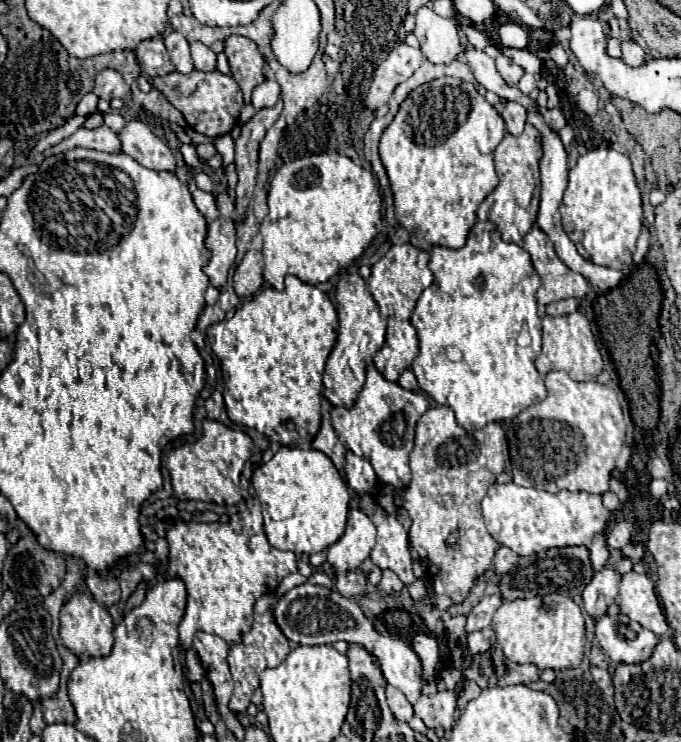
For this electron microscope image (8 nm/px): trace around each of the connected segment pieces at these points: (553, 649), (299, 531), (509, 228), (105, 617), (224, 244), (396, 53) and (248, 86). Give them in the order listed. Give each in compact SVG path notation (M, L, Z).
M544 595L532 599L504 601L492 623L504 655L514 663L532 663L538 669L578 667L584 657L586 630L580 607L566 595Z
M282 447L252 475L252 487L262 503L264 529L270 545L298 553L318 553L338 541L346 527L350 491L334 463L316 449Z
M526 123L524 133L518 137L506 133L502 143L494 149L494 163L496 163L496 173L500 177L500 183L480 203L478 219L480 221L488 219L496 223L496 227L502 233L502 239L508 243L522 243L524 235L536 223L538 201L540 201L540 169L538 169L540 157L542 157L542 135L530 123Z
M84 593L72 595L60 611L60 639L62 639L64 647L70 649L78 657L80 655L106 657L114 645L112 631L114 631L114 623L112 623L112 617L108 615L106 607L102 607L100 603L96 603L92 597L84 595Z
M222 191L216 195L216 205L220 215L214 219L214 223L208 225L206 231L206 249L210 249L212 257L210 263L204 267L204 273L208 275L210 283L222 291L228 271L236 257L236 231L234 231L234 201L230 199L228 191Z
M406 43L396 45L374 73L370 91L366 95L366 109L376 111L378 107L386 105L394 89L402 81L412 77L412 73L422 65L422 61L424 61L424 55L418 49Z
M230 35L224 41L224 53L228 57L232 77L238 81L242 89L244 103L250 104L252 89L264 81L264 75L262 75L264 59L258 47L248 37Z

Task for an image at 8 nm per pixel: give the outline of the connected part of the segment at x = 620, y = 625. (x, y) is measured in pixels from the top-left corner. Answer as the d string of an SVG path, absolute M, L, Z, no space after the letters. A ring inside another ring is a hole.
M606 615L596 621L596 639L614 663L632 665L646 661L660 637L630 621L626 615L618 615L616 619Z

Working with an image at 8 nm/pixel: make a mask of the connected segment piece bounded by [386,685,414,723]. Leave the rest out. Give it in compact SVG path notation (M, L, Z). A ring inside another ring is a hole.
M386 685L386 699L398 721L408 723L412 719L412 715L414 715L412 705L410 705L410 701L406 701L406 697L398 689L394 689L392 685Z

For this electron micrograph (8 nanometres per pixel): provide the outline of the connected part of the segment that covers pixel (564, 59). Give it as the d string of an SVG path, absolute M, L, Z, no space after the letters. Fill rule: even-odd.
M556 43L556 45L550 47L550 57L552 57L552 61L558 67L564 67L568 63L568 55L566 55L566 51L564 51L564 47L560 43Z

